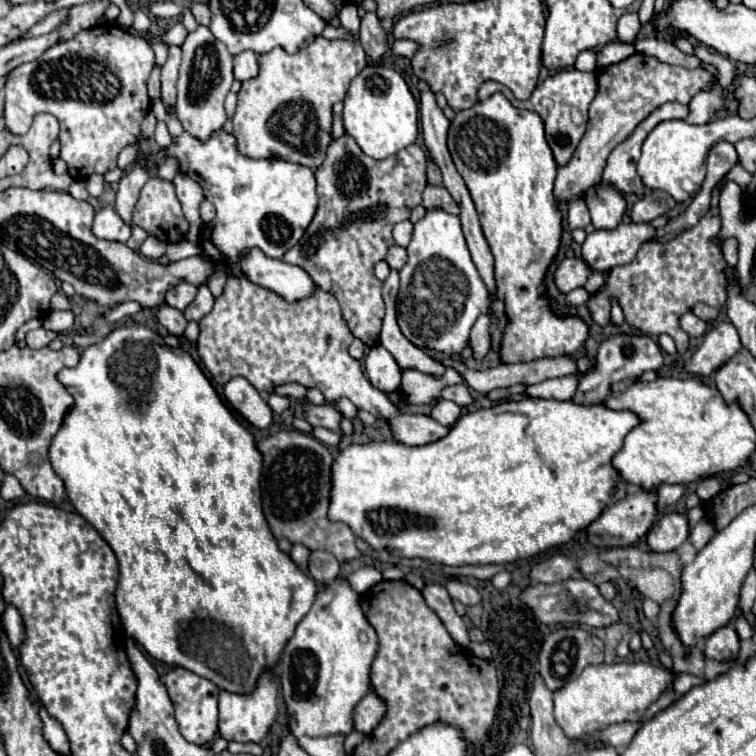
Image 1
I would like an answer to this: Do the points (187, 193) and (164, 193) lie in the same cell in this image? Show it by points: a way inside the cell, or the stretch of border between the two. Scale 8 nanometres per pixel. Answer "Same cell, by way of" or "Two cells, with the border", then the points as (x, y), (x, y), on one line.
Two cells, with the border (171, 182), (181, 204), (183, 215), (189, 224), (188, 233), (184, 238)

